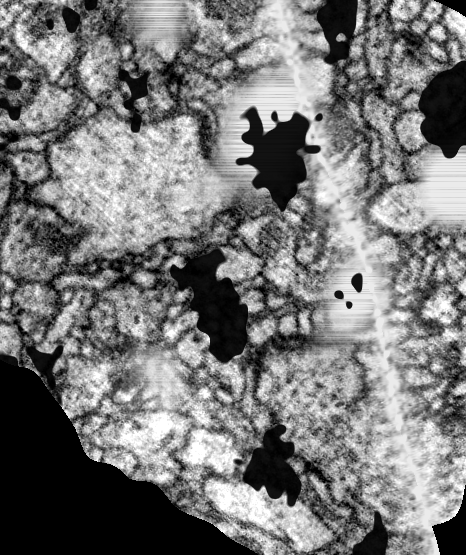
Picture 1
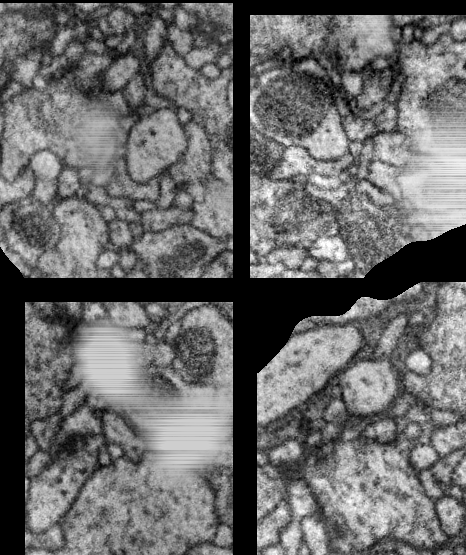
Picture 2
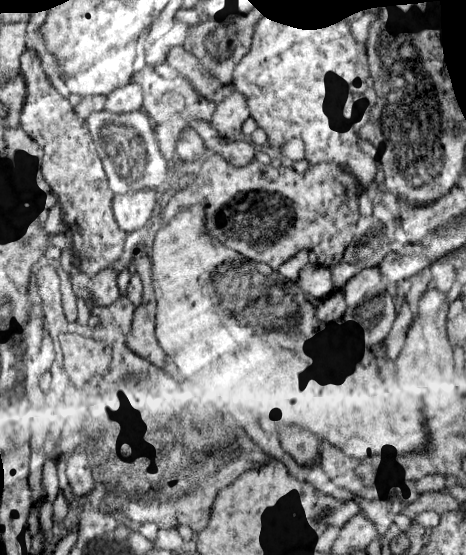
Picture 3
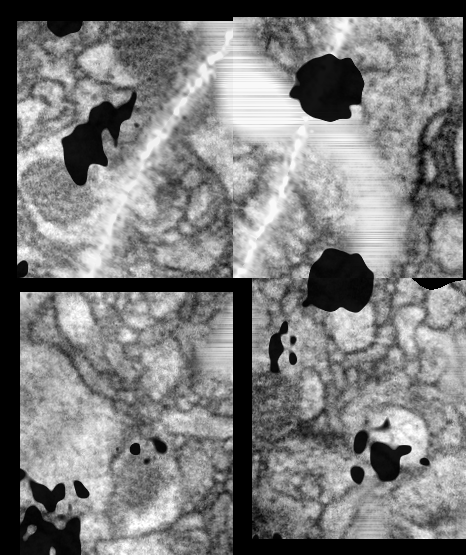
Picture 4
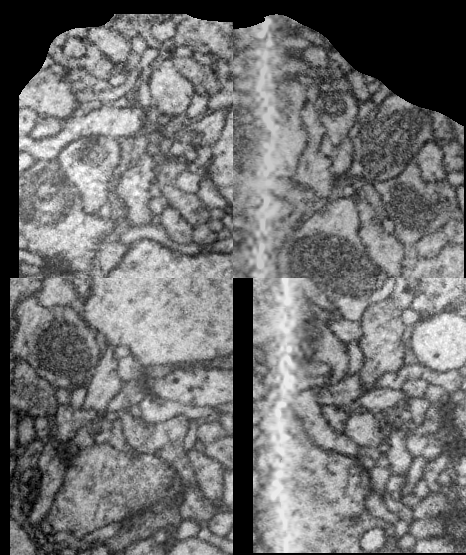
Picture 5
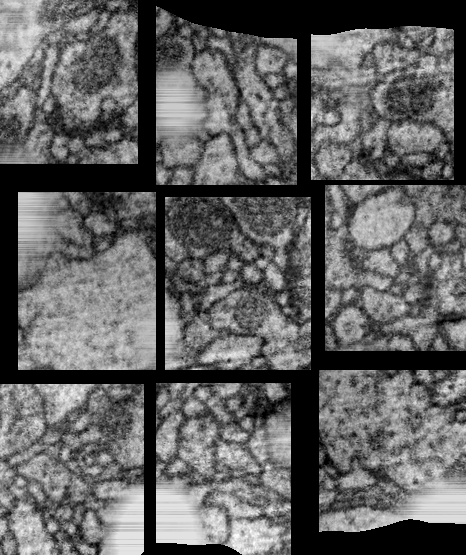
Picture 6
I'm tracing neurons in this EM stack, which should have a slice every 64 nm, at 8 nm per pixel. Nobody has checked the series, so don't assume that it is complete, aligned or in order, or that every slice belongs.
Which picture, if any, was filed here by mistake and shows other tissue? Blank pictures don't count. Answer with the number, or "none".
3

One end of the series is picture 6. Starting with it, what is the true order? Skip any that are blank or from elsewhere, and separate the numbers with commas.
6, 1, 4, 5, 2

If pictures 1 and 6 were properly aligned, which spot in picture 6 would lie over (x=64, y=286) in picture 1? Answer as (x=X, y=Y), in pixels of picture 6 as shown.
(x=57, y=441)

